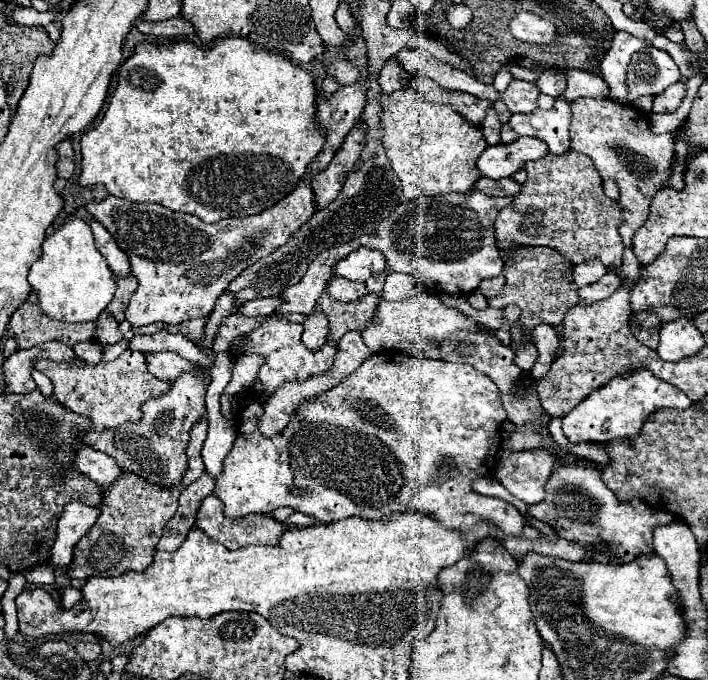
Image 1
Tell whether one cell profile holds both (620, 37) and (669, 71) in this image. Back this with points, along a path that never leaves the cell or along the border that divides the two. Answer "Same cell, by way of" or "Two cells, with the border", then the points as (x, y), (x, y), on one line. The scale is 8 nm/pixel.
Two cells, with the border (632, 101), (630, 101), (628, 91), (627, 68), (632, 55), (650, 45)

